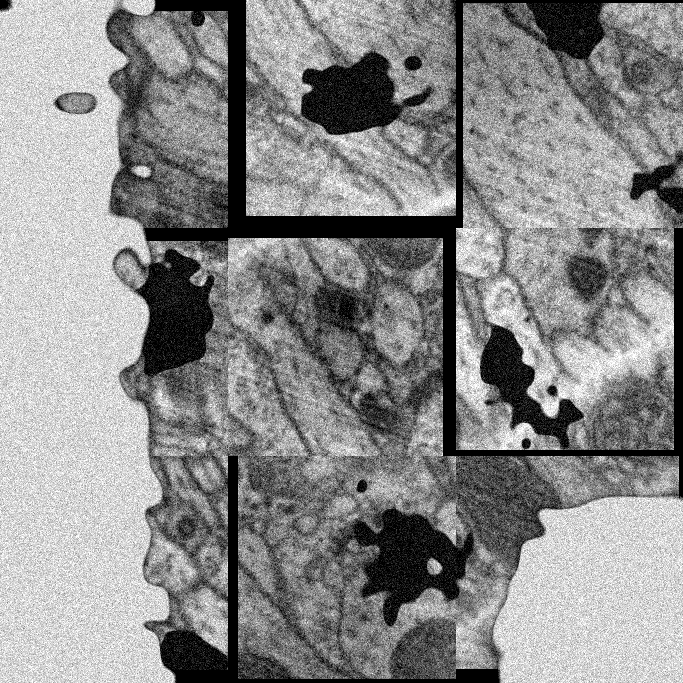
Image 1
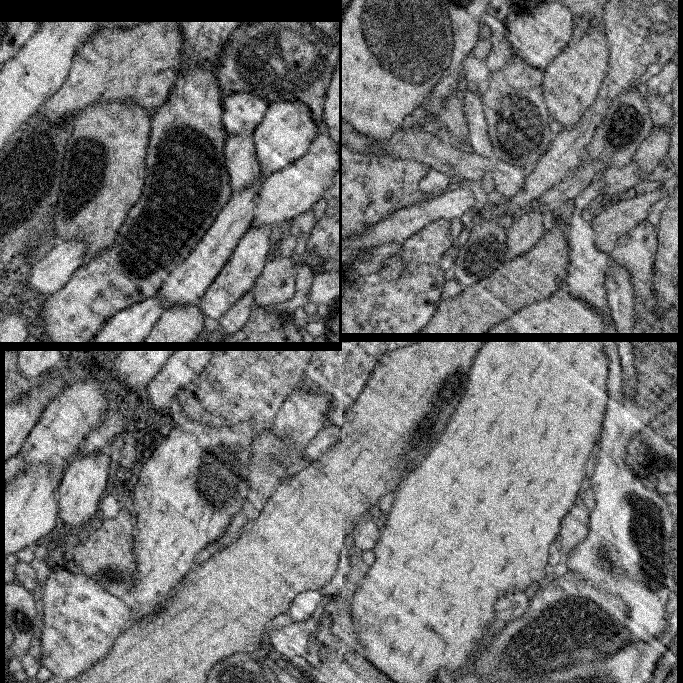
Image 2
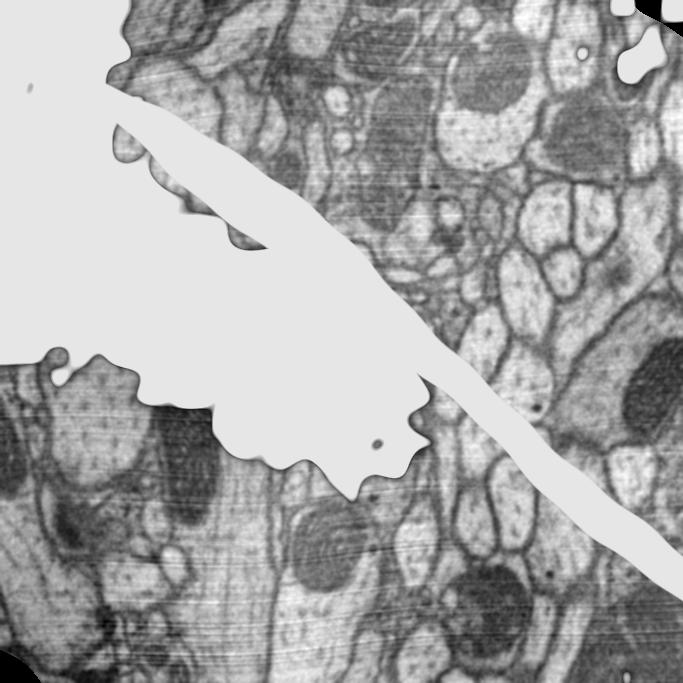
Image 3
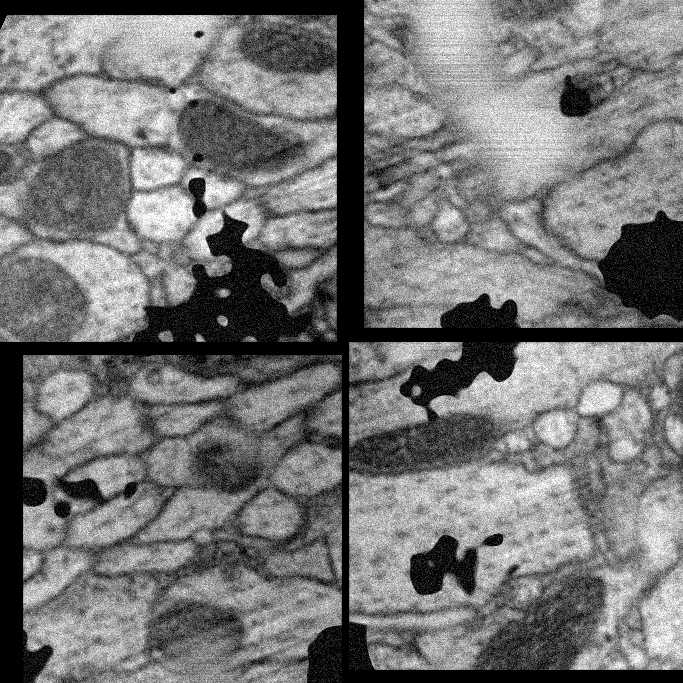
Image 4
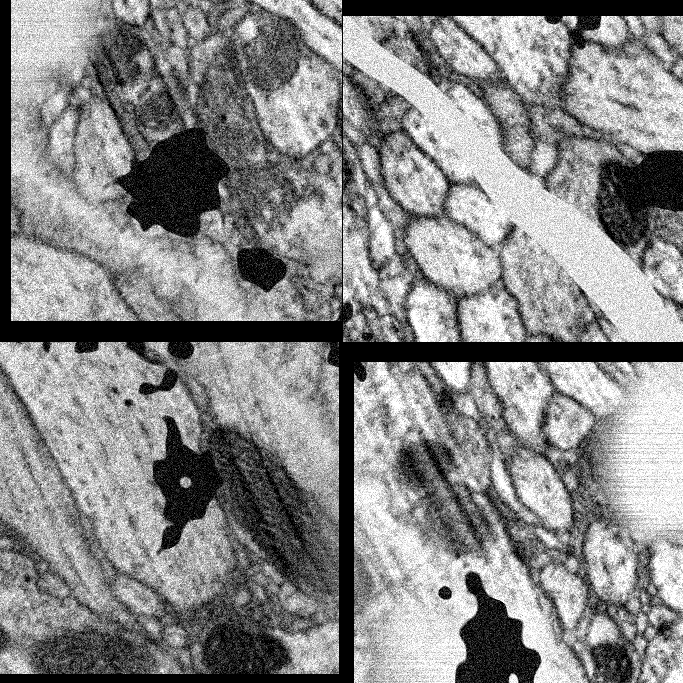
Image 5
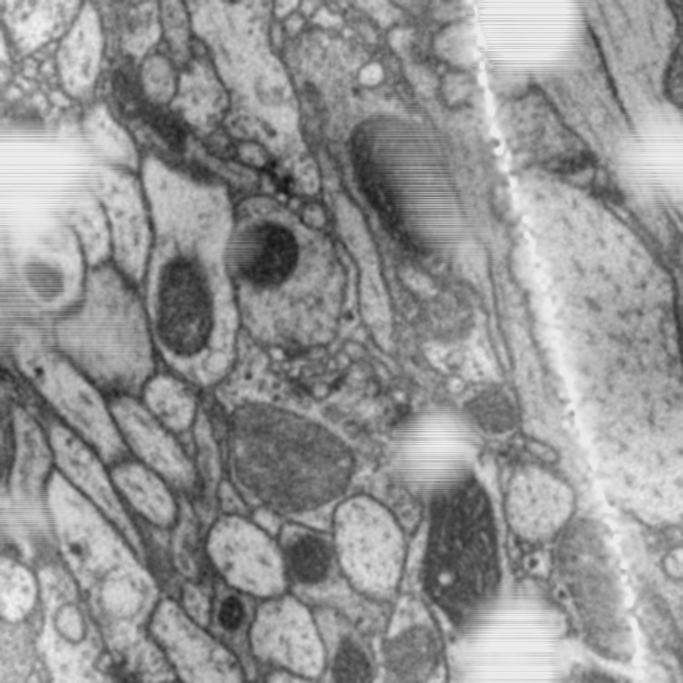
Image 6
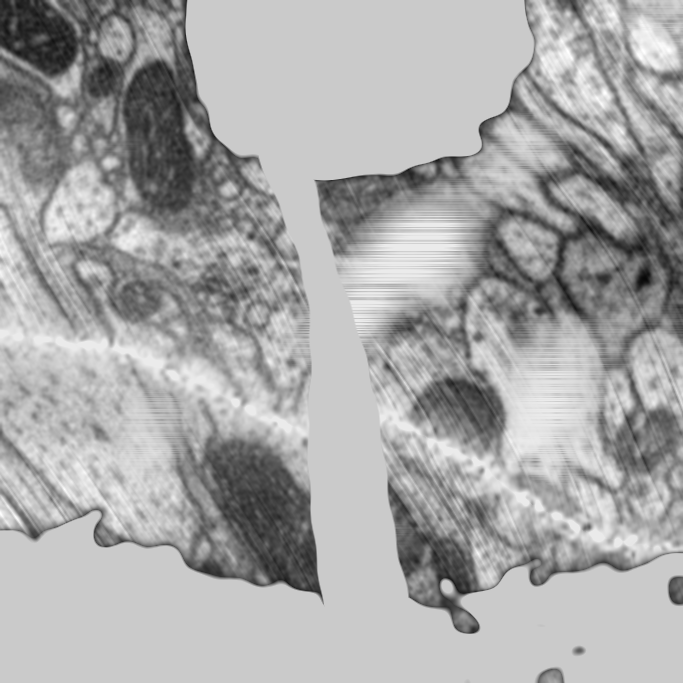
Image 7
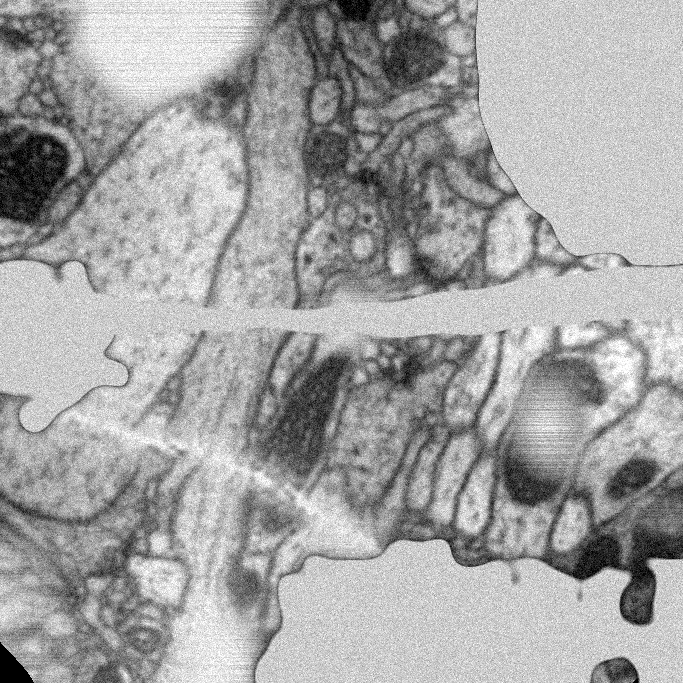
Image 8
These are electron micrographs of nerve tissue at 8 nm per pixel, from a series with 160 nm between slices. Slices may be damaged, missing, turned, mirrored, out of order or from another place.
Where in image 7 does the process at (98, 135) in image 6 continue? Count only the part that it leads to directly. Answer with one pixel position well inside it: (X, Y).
(591, 498)

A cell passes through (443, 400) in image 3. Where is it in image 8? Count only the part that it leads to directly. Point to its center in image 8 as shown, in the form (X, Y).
(471, 384)

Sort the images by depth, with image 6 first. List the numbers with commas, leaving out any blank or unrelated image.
6, 7, 1, 5, 3, 4, 2, 8

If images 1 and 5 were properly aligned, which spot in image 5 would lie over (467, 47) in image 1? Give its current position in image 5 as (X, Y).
(15, 264)

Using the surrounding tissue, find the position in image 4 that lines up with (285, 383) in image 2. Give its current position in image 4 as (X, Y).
(77, 653)

